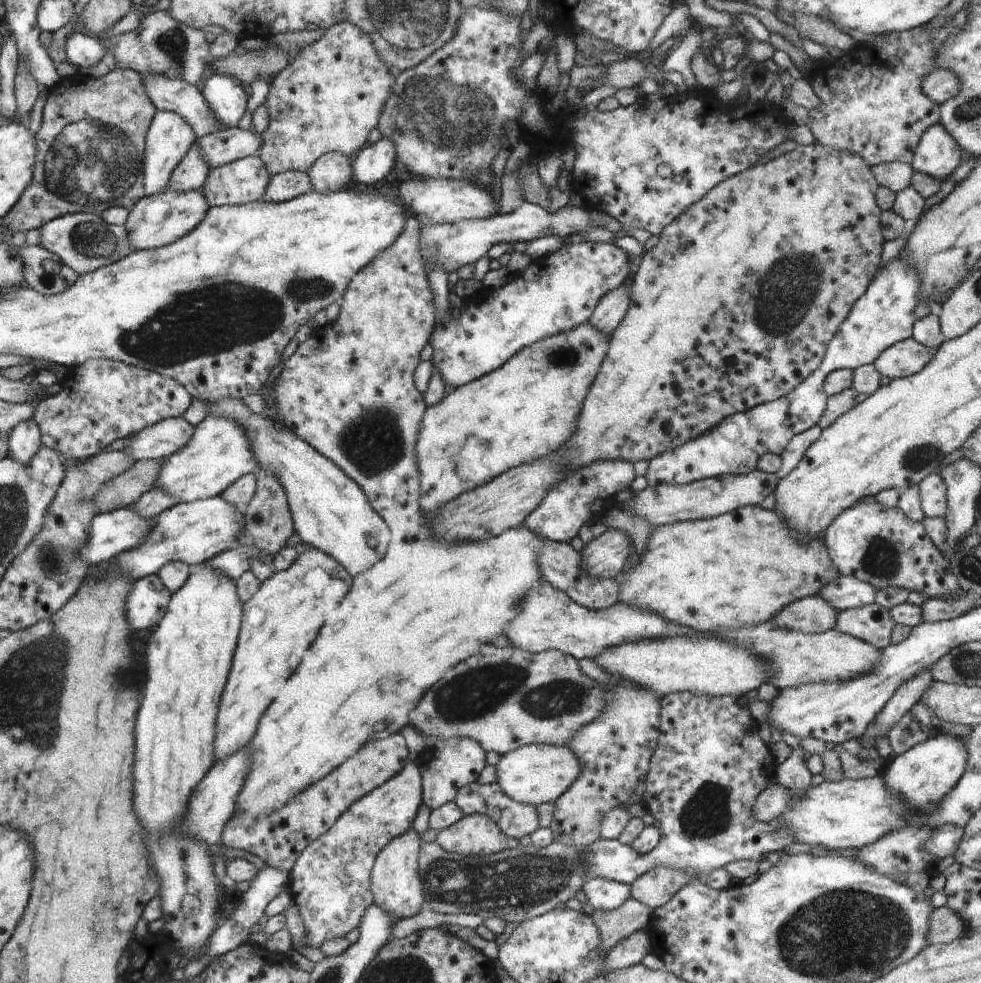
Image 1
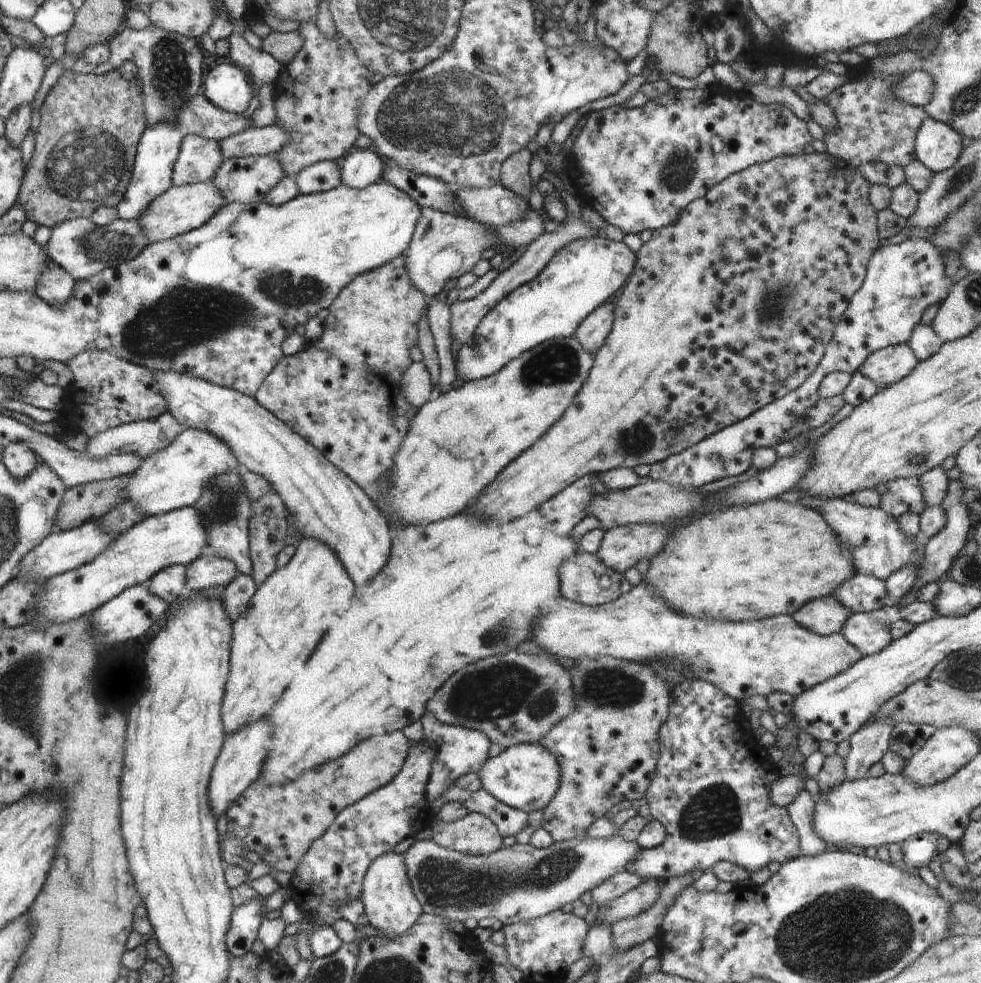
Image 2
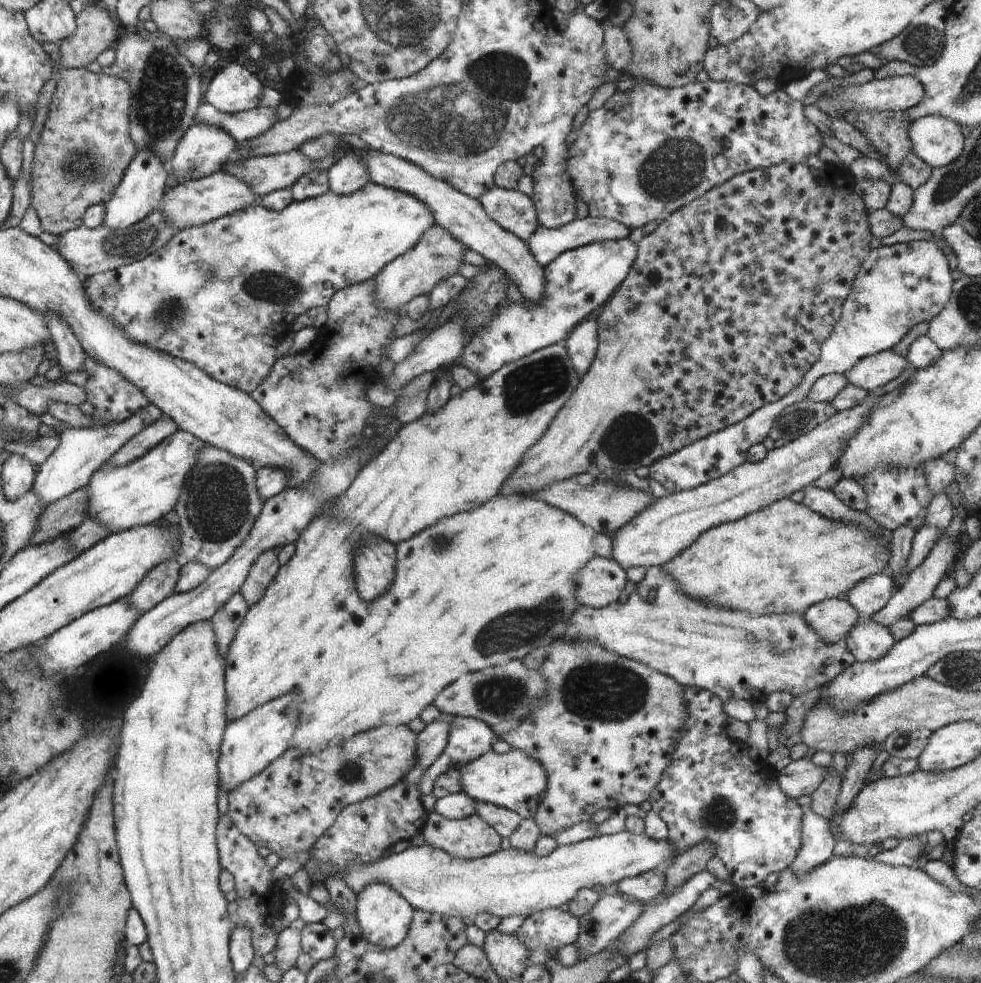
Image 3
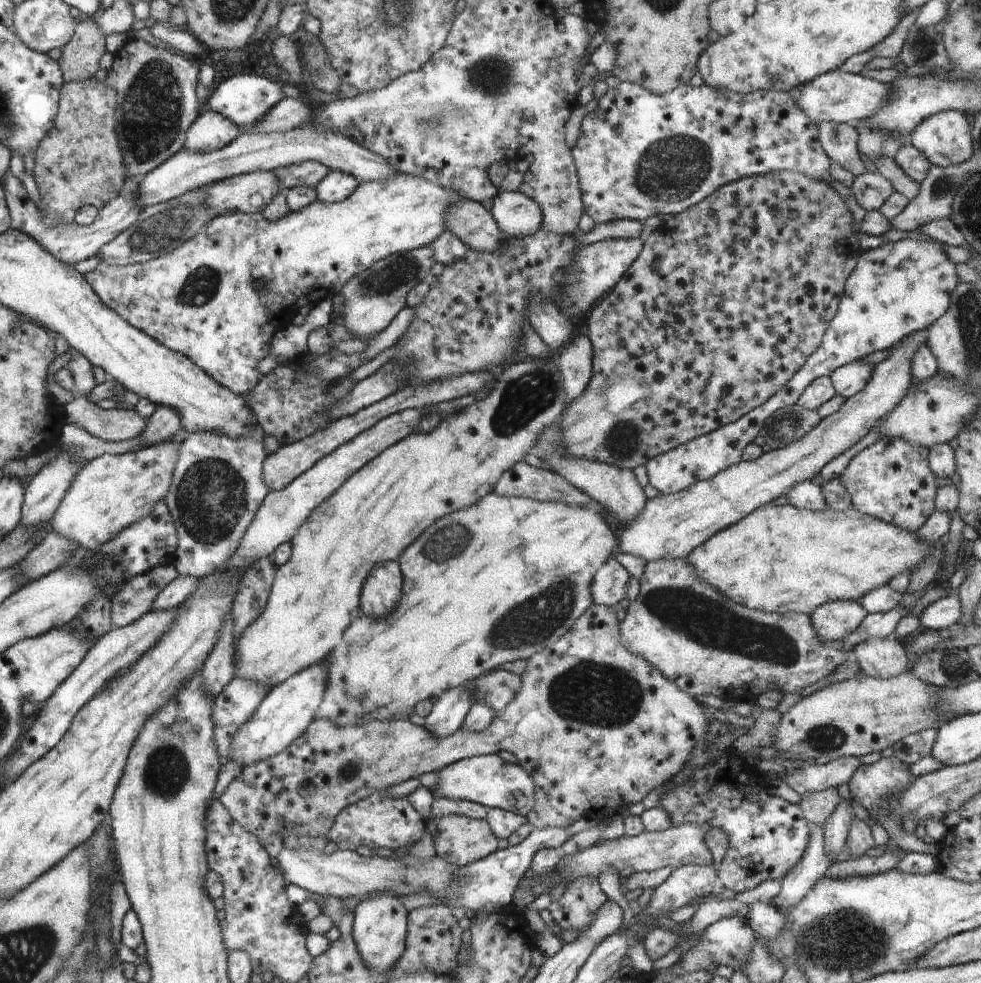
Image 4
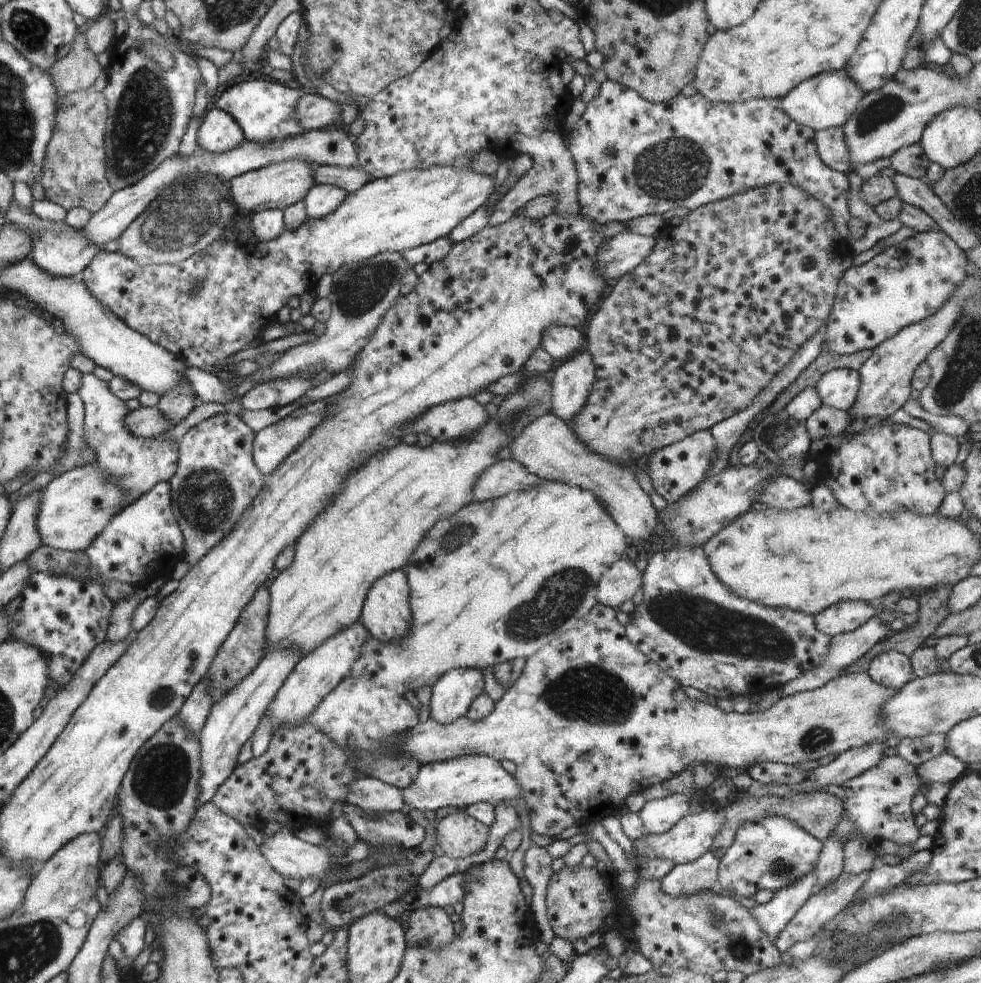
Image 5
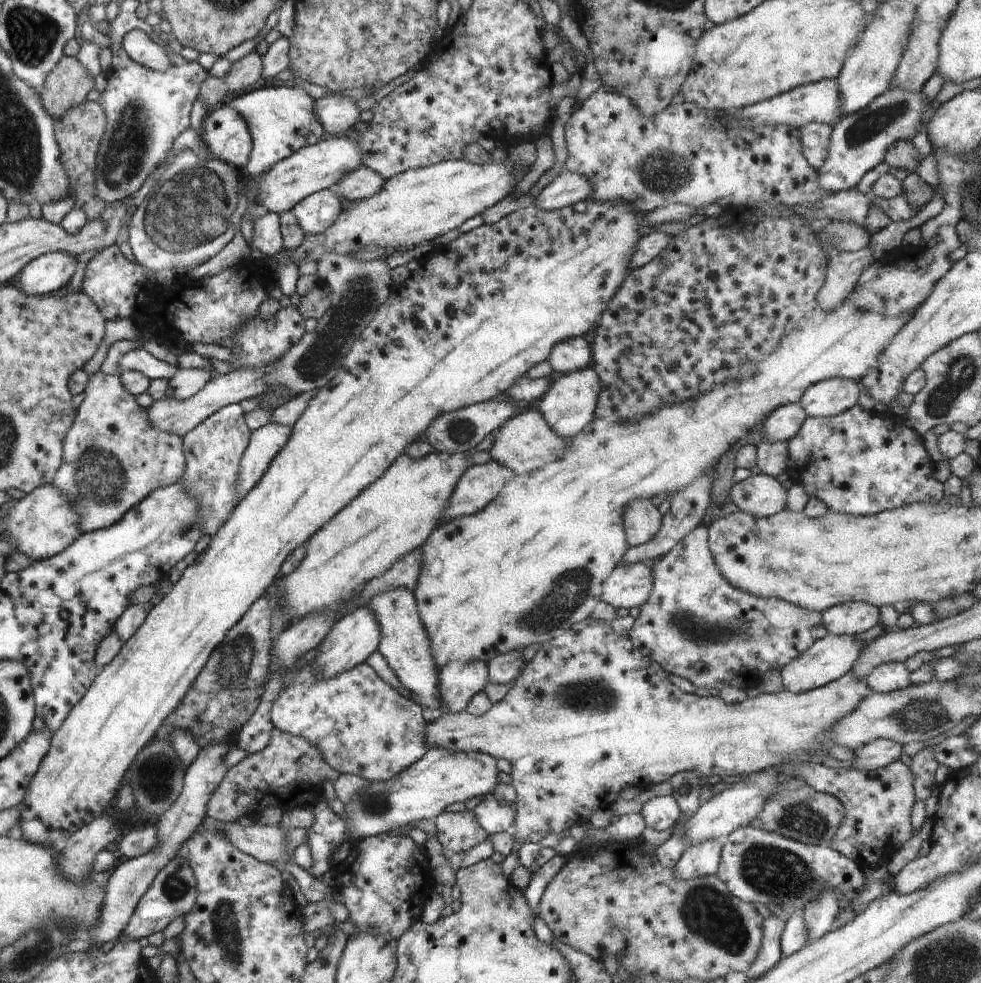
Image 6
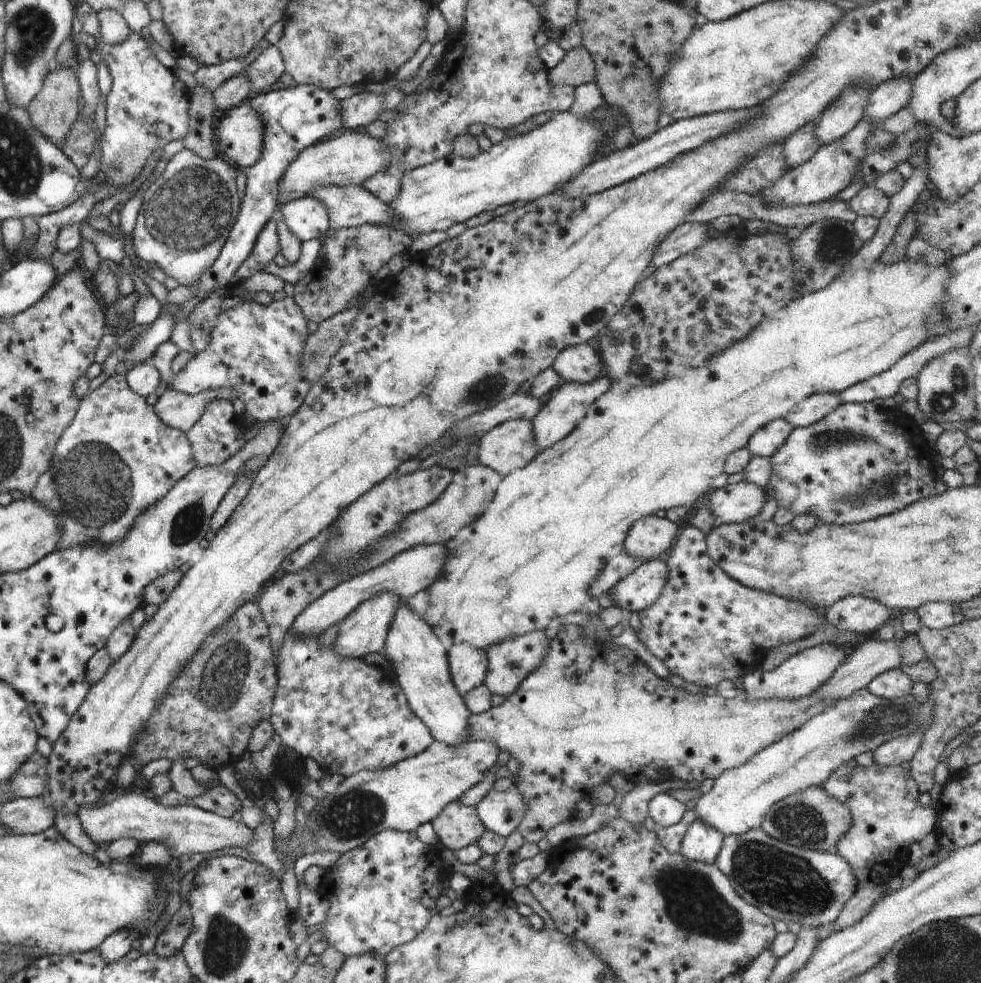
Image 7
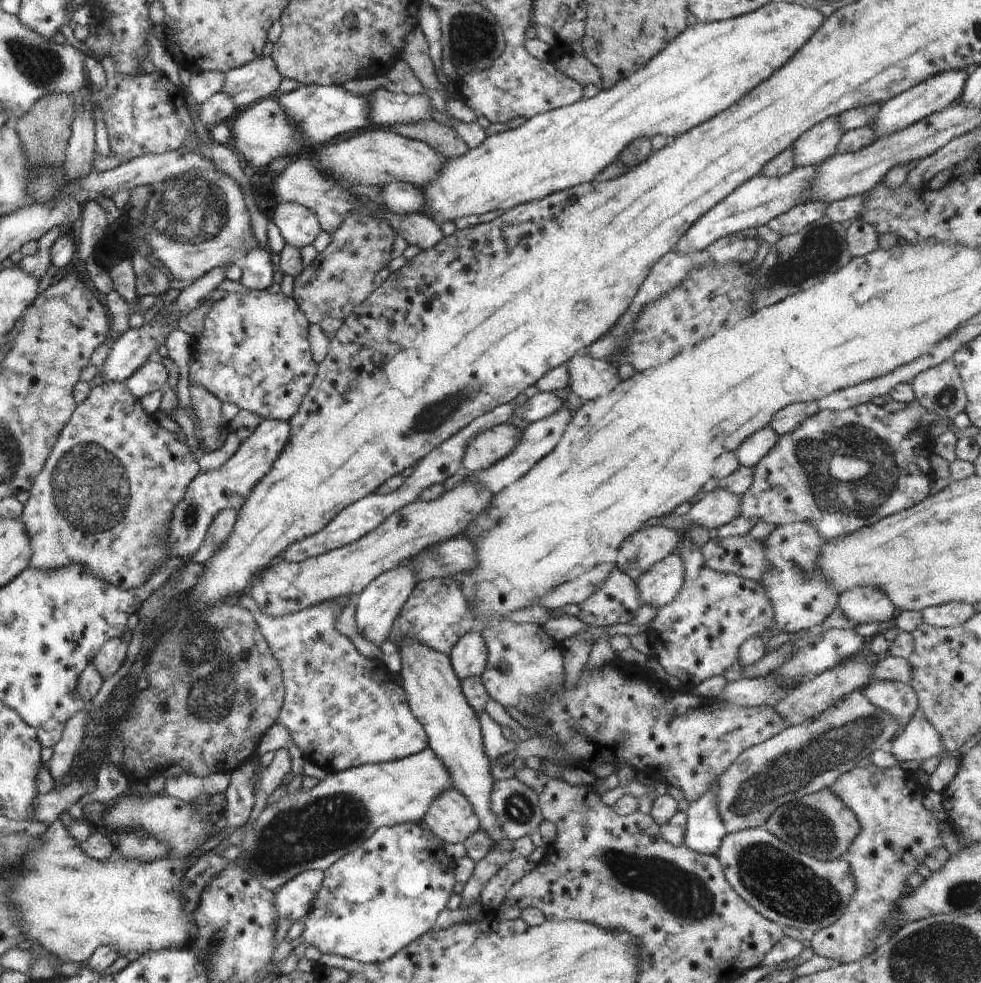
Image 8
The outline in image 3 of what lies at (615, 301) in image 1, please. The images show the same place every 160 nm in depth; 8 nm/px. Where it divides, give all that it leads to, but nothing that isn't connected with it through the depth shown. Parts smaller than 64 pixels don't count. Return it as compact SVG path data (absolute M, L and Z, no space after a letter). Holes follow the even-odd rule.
M597 319L584 320L573 328L564 344L578 378L581 378L590 368L591 362L594 360L599 343L597 330Z

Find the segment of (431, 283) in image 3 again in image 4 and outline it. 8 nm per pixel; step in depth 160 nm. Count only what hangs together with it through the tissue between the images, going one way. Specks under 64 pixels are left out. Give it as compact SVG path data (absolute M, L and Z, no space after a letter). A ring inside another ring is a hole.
M426 245L410 253L393 254L376 262L370 269L361 270L341 288L340 295L345 298L345 314L338 322L344 322L349 332L355 335L354 338L361 340L365 340L364 336L388 328L407 306L407 294L417 284L429 281L430 268L436 263L431 246Z

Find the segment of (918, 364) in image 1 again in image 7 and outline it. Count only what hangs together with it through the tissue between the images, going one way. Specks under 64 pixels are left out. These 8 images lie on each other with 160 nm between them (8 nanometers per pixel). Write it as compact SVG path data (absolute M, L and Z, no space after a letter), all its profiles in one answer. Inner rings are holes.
M816 393L795 404L784 418L793 428L809 427L825 418L840 404L842 404L841 398L836 393Z

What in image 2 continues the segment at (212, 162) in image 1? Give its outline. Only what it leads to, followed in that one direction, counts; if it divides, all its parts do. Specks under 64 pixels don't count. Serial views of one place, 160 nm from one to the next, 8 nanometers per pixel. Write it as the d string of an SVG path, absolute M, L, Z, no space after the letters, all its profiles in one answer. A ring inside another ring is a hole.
M276 124L267 127L250 125L242 132L220 141L224 159L276 154L288 140L289 134Z

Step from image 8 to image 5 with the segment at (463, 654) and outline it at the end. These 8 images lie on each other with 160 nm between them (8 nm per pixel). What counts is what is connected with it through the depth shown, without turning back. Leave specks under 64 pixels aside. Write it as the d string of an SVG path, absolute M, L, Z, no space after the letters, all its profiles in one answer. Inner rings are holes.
M458 668L442 674L432 684L430 717L442 724L452 724L469 713L470 706L485 692L482 670Z

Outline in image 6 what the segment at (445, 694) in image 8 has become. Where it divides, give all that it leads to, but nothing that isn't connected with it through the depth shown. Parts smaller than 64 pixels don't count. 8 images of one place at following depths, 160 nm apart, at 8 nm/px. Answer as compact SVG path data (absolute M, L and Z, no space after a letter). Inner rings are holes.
M406 587L391 588L387 591L379 592L372 595L367 604L367 608L373 612L374 618L381 629L381 642L378 652L386 658L390 668L398 676L402 684L411 690L417 698L417 703L422 708L440 708L441 691L440 691L440 669L432 655L432 643L424 623L421 621L420 611L417 609L417 599L413 591Z

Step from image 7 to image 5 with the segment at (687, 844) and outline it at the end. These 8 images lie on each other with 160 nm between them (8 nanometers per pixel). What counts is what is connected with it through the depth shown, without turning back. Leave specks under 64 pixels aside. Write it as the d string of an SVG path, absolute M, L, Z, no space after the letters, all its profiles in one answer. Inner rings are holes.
M712 850L702 854L698 860L678 864L660 881L664 894L680 898L702 890L717 888L719 859Z

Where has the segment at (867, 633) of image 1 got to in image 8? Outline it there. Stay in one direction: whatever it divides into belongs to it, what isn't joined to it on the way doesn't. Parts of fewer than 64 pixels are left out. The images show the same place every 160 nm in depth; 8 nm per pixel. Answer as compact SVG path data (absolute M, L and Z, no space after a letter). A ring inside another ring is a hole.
M872 681L869 685L864 686L862 691L872 705L884 709L899 720L899 732L895 735L895 738L900 734L900 732L902 732L905 724L910 720L910 718L912 718L916 707L919 706L918 699L912 685L907 685L900 681Z

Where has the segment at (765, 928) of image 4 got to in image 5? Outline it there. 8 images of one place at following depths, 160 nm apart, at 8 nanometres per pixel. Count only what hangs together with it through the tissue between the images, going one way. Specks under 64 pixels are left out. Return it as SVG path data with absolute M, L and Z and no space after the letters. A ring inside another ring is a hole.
M843 871L832 884L828 884L828 888L816 890L806 904L794 914L794 917L788 922L788 926L776 936L776 940L774 940L776 949L780 953L792 952L798 942L807 941L814 937L816 930L822 931L826 922L834 920L842 910L845 910L850 905L856 890L868 880L868 876L870 876L870 871L862 872L862 874L858 874L858 876L852 876L852 874Z

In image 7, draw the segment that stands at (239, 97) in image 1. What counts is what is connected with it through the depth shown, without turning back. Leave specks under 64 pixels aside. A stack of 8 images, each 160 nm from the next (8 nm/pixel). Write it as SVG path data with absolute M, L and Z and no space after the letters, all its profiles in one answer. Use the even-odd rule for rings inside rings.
M297 85L295 87L279 89L274 91L266 91L257 93L253 99L247 100L250 106L254 108L265 124L264 150L260 160L256 161L250 168L246 168L247 183L245 196L242 201L241 214L238 217L236 224L229 234L228 240L221 246L220 256L216 260L216 264L212 265L208 270L202 273L199 278L200 284L195 296L190 301L179 307L182 309L185 316L203 299L206 298L212 291L219 291L226 288L230 282L234 282L236 277L234 273L238 267L249 257L250 252L254 248L258 235L265 226L276 218L279 208L279 190L281 186L281 178L284 177L284 172L287 172L288 165L301 153L307 146L320 142L321 140L332 137L343 130L342 119L339 113L339 100L336 100L330 91L315 87L314 85Z

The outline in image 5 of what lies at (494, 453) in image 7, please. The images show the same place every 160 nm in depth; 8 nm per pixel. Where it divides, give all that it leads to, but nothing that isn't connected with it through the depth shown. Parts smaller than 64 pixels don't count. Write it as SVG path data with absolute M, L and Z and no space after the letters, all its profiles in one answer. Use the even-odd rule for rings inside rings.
M549 412L529 422L521 434L514 436L508 447L512 450L513 460L541 480L578 486L585 492L596 494L604 508L609 510L618 528L626 537L631 538L632 542L649 539L654 534L654 528L658 524L658 512L649 495L639 486L634 474L596 452L587 450L572 426L552 413Z

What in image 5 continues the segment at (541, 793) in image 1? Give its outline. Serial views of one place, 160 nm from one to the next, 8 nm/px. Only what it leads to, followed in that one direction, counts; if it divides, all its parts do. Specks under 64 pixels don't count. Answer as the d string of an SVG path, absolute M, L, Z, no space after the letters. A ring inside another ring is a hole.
M467 755L459 758L452 758L451 760L440 760L440 762L422 764L421 770L418 770L418 774L416 774L416 778L414 778L414 782L412 782L410 786L400 789L400 792L402 792L404 806L407 805L410 810L418 809L420 812L424 813L427 810L436 812L438 809L448 806L454 806L459 810L465 810L468 806L478 802L488 802L494 806L500 802L510 802L510 804L516 808L517 814L520 814L522 842L515 851L511 852L507 860L516 878L521 881L525 877L524 856L526 856L526 850L533 844L531 840L531 823L526 814L528 808L526 808L526 800L524 800L522 796L520 784L516 782L512 774L508 774L508 772L502 768L500 761L485 755Z

